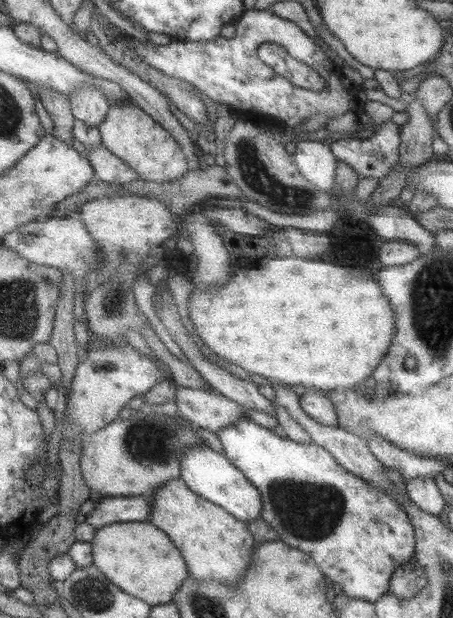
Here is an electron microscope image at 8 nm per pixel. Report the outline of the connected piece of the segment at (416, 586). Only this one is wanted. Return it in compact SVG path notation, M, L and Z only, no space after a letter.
M411 555L411 560L399 568L389 580L388 592L391 596L409 600L417 596L427 586L427 576L423 568L417 564L416 555Z

